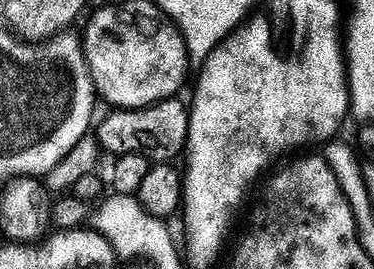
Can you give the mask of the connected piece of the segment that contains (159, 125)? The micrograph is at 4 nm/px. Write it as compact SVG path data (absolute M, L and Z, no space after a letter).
M179 98L167 99L156 103L154 106L143 107L139 110L116 109L99 126L97 139L100 147L108 154L135 154L146 153L159 164L167 164L176 161L175 158L184 153L187 145L187 138L190 134L190 111Z

